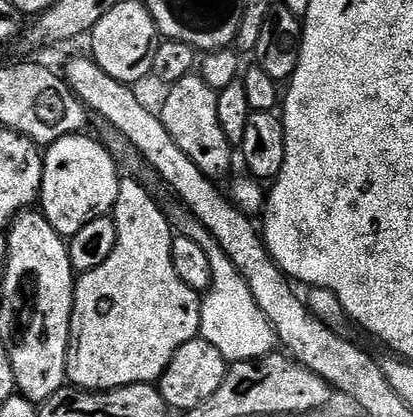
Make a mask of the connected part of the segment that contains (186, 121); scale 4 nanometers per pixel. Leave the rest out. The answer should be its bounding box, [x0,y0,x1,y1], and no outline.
[161,73,233,177]

